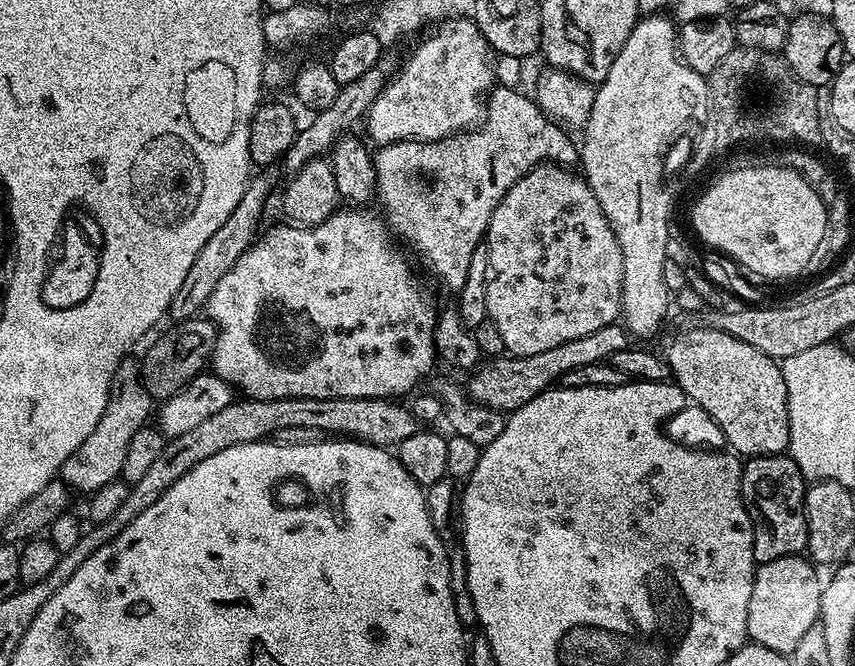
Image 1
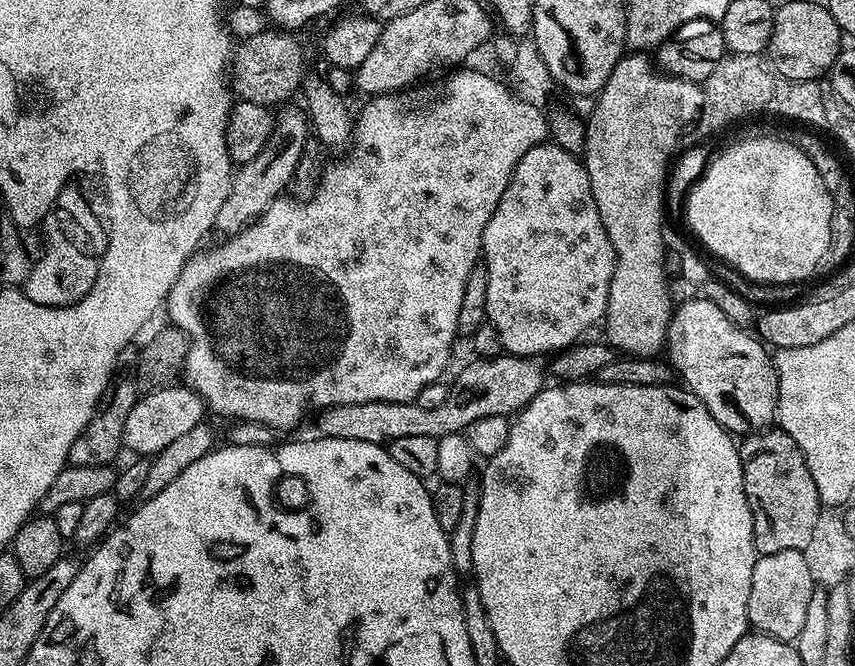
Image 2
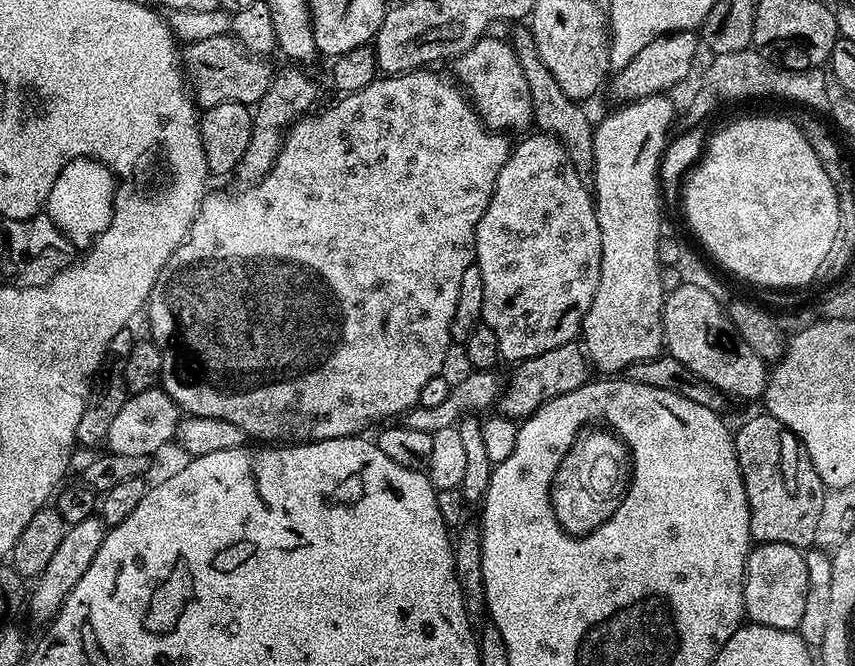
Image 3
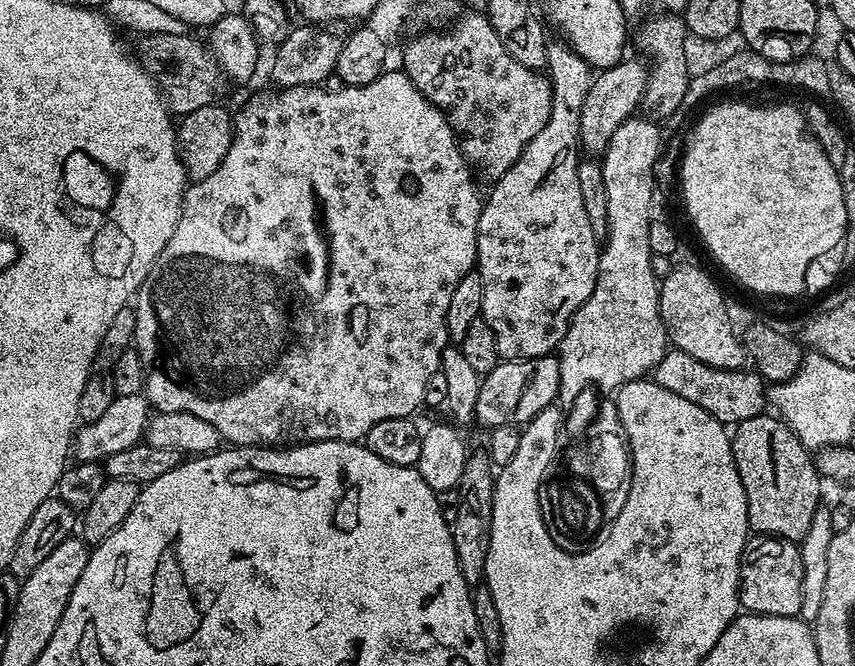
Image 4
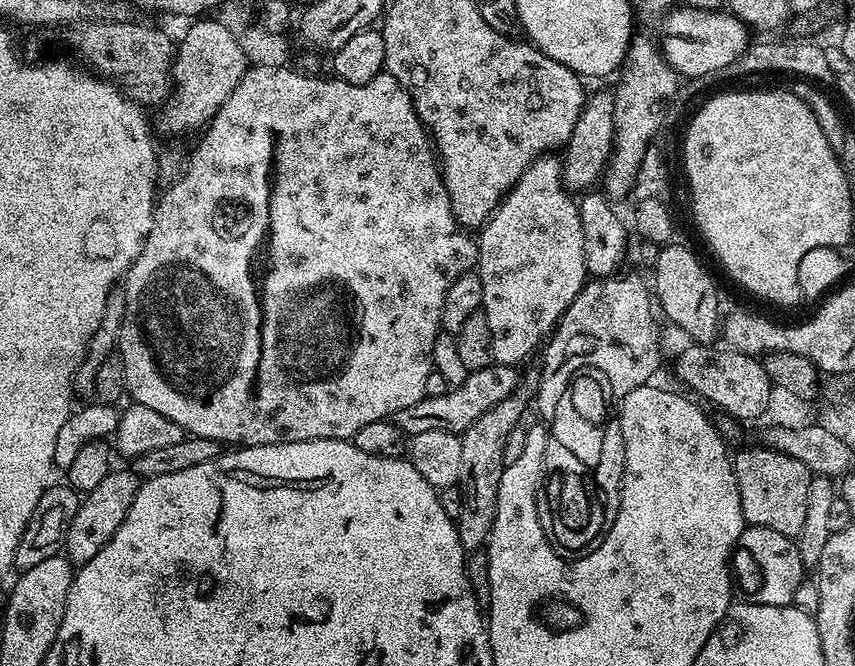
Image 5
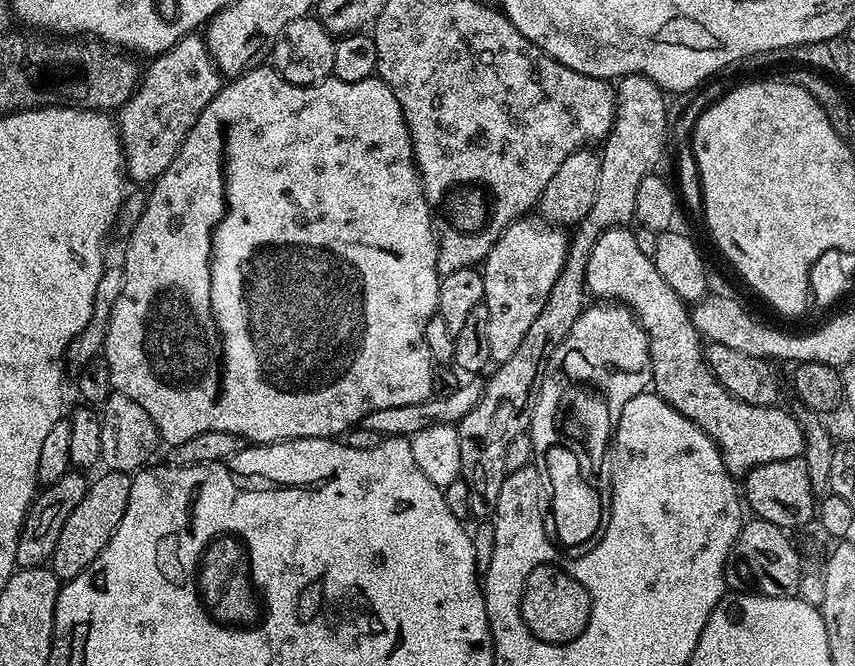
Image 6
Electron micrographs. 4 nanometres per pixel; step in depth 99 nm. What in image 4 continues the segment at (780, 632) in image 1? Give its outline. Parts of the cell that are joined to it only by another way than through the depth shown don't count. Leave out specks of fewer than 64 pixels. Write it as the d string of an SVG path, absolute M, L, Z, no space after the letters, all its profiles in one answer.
M749 535L744 544L744 557L740 559L740 606L745 613L799 617L802 610L802 554L797 541L777 536Z

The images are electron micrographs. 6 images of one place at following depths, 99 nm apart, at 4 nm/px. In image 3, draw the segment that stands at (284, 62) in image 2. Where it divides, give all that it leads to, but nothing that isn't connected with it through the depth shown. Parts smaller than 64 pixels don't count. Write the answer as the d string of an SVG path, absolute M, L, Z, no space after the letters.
M232 34L202 38L193 44L184 44L182 48L183 71L194 89L197 105L204 110L219 103L259 104L274 75L274 68L264 60L267 59L263 55L249 52Z

